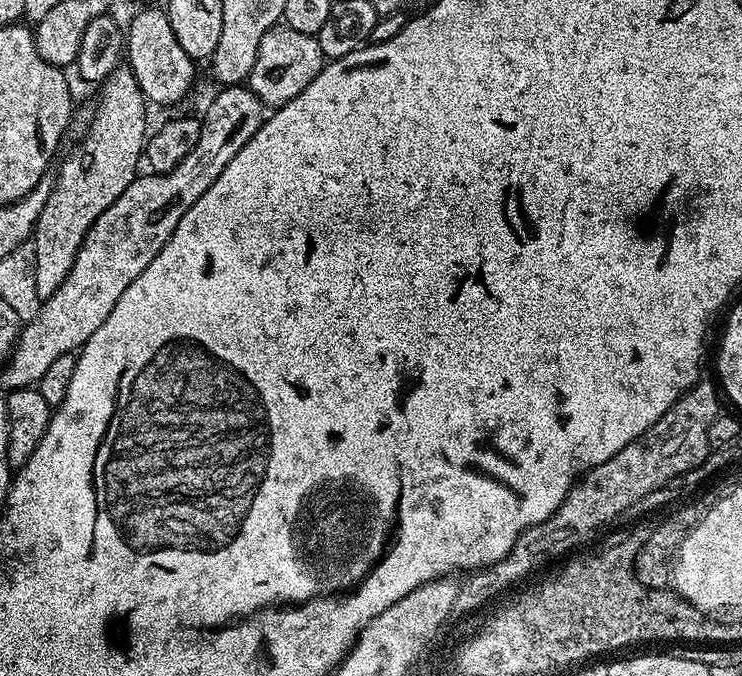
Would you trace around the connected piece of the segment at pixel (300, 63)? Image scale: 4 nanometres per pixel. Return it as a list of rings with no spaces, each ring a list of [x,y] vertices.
[[[280,22],[263,35],[246,87],[264,103],[265,109],[275,110],[286,106],[290,98],[298,98],[298,94],[302,94],[302,90],[306,90],[306,86],[310,86],[314,78],[318,78],[325,63],[322,46],[315,36],[298,34],[298,30],[290,30]]]

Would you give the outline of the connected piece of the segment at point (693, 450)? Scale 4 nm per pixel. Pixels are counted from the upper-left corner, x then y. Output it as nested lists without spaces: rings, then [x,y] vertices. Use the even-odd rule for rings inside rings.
[[[707,378],[697,380],[689,392],[683,393],[676,404],[670,406],[670,410],[666,410],[666,414],[662,414],[662,418],[658,418],[658,422],[654,422],[650,430],[646,430],[644,436],[630,442],[630,446],[618,450],[618,454],[614,454],[610,462],[602,462],[602,466],[585,472],[572,485],[562,506],[558,506],[558,510],[549,520],[527,528],[498,562],[485,564],[483,568],[465,575],[468,577],[459,581],[456,590],[455,611],[478,611],[483,604],[490,603],[499,592],[506,591],[523,576],[536,571],[539,573],[539,568],[543,564],[551,565],[555,556],[563,557],[571,553],[578,542],[584,544],[584,537],[588,536],[596,525],[613,516],[613,513],[619,512],[624,505],[636,500],[641,493],[660,484],[661,480],[667,480],[668,476],[675,475],[675,472],[684,471],[684,468],[696,464],[704,456],[704,432],[707,432],[708,422],[713,421],[722,412],[717,385],[713,381],[712,384]]]

